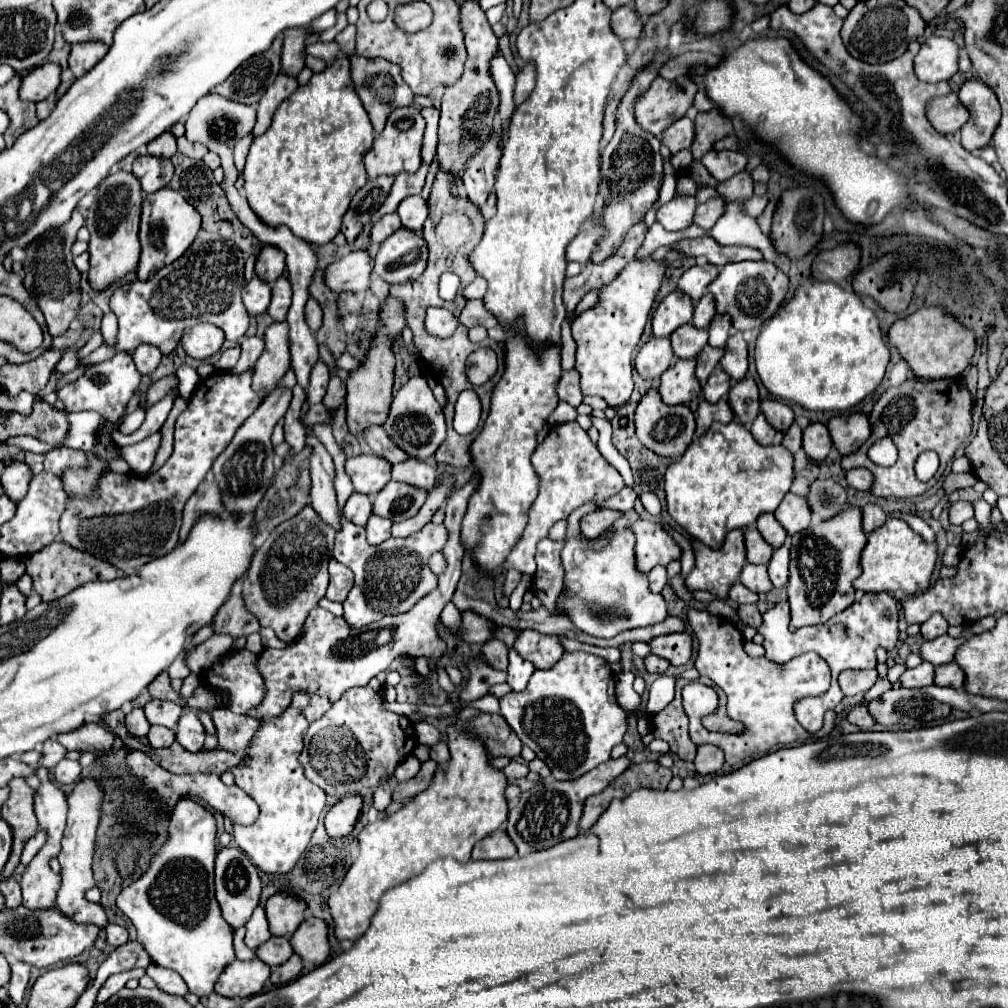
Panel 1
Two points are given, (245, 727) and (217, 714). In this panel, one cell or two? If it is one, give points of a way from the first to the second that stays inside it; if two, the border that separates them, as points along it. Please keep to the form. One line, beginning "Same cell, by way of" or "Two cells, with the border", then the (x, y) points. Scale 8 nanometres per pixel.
Same cell, by way of (231, 719)

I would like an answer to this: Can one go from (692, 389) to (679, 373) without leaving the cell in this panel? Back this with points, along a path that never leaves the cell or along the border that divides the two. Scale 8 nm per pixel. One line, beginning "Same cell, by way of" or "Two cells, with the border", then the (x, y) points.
Same cell, by way of (683, 380)

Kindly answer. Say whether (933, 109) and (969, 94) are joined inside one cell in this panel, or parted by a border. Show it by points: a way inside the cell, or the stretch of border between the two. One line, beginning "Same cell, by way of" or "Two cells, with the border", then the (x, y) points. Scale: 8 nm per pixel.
Two cells, with the border (957, 94), (960, 102), (969, 112), (968, 122), (962, 126), (957, 135)

